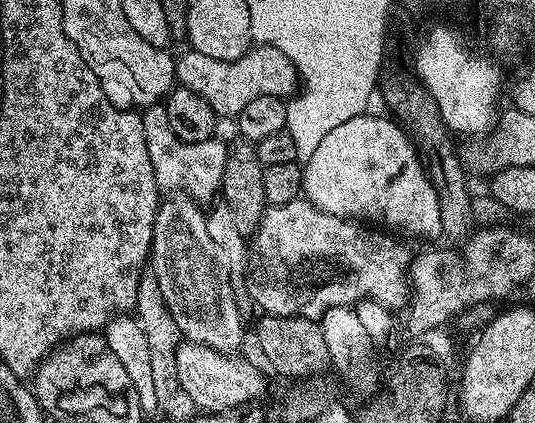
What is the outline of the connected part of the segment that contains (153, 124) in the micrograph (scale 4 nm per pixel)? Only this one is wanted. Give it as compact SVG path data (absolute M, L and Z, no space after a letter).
M159 102L141 111L142 126L146 137L146 150L153 165L155 182L161 191L183 192L199 202L206 202L220 190L222 172L225 170L227 145L218 138L200 142L183 142L174 136L168 126L166 104Z

